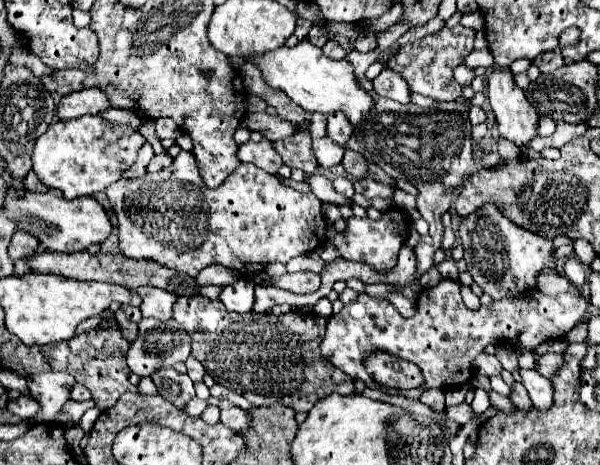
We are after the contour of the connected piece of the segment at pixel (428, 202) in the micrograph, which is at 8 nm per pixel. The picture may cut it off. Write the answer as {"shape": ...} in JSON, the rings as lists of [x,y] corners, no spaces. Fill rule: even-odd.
{"shape":[[[395,24],[389,30],[379,34],[379,46],[369,52],[349,52],[347,60],[353,66],[355,80],[357,84],[373,96],[375,104],[367,118],[353,128],[353,136],[347,140],[345,148],[351,148],[365,156],[369,162],[377,164],[385,174],[389,174],[395,180],[407,180],[419,190],[417,198],[417,210],[421,216],[429,222],[429,234],[425,238],[419,238],[417,246],[413,248],[417,256],[417,276],[415,282],[409,282],[407,286],[395,286],[399,294],[407,296],[409,300],[417,300],[421,286],[419,278],[435,264],[433,254],[441,248],[441,238],[443,238],[443,224],[441,224],[441,214],[449,210],[451,200],[453,200],[453,190],[463,184],[463,180],[477,170],[475,160],[471,156],[473,144],[471,144],[471,122],[469,122],[469,100],[473,98],[473,88],[465,86],[461,96],[467,102],[439,102],[431,108],[419,108],[413,104],[397,104],[395,100],[385,100],[377,96],[373,90],[371,80],[365,78],[365,70],[369,64],[377,60],[399,36],[403,36],[409,30],[409,24]]]}

